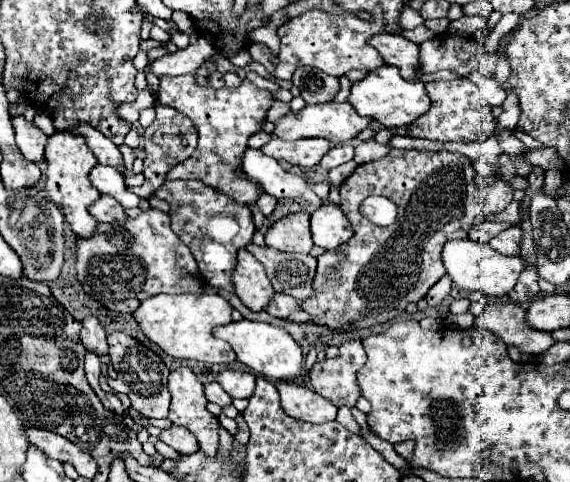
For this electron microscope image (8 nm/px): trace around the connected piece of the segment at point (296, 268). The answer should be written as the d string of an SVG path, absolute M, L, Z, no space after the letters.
M249 243L249 247L245 249L265 265L267 277L275 291L293 295L297 301L303 301L313 295L311 283L315 271L311 269L315 269L317 265L315 257L301 253L285 253L267 245L259 247L255 243Z

